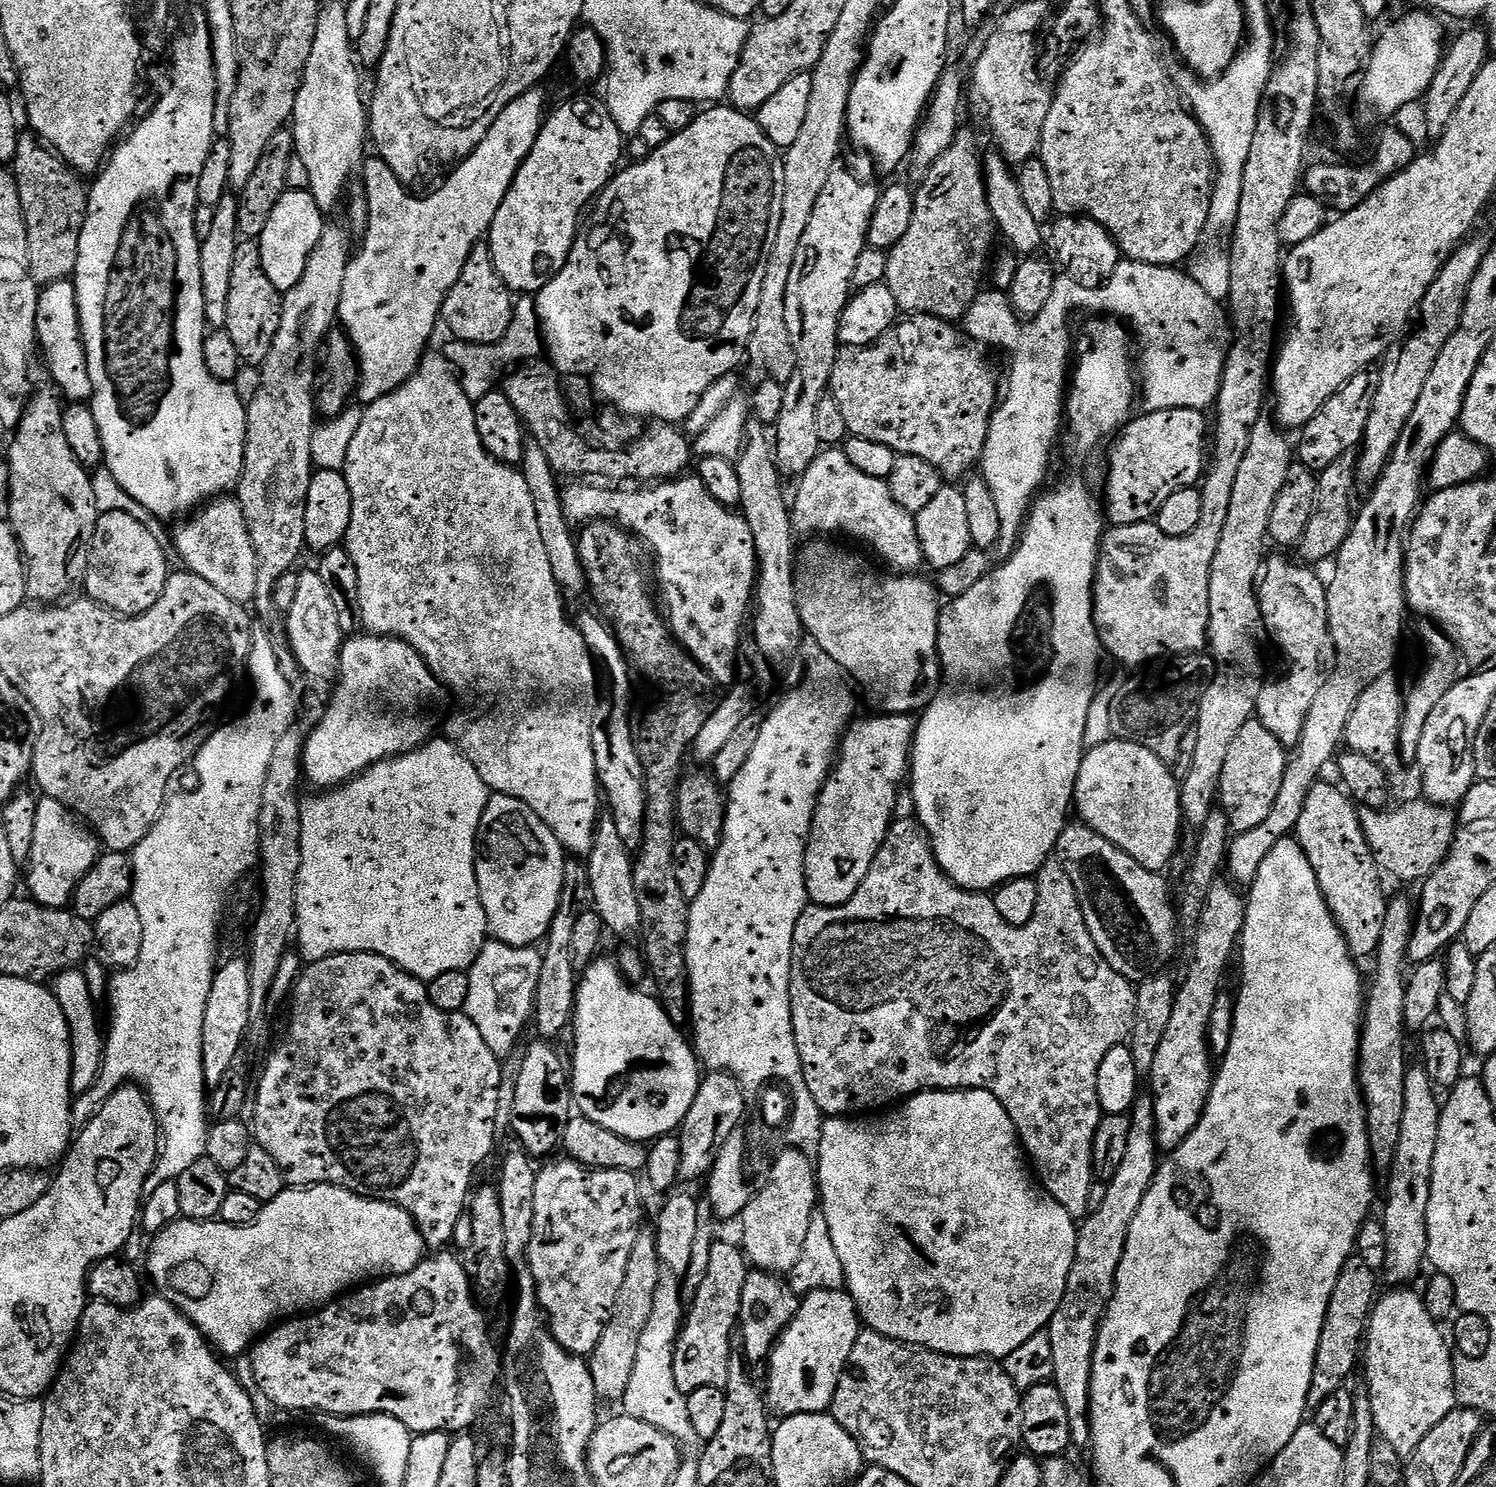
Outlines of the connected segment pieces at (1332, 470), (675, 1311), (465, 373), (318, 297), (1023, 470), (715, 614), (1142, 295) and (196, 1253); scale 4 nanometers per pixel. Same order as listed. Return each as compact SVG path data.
M1355 451L1342 454L1338 462L1326 466L1326 470L1319 473L1318 487L1316 489L1316 511L1313 512L1310 522L1306 528L1306 534L1298 545L1299 559L1305 565L1317 566L1323 560L1331 561L1339 552L1340 547L1346 542L1346 538L1352 529L1354 519L1354 504L1352 508L1352 495L1358 489L1356 479L1356 465L1358 456Z
M667 1270L661 1271L655 1287L651 1313L639 1339L634 1370L631 1371L630 1382L627 1383L622 1399L623 1415L638 1418L662 1430L667 1436L672 1436L677 1442L696 1440L694 1426L690 1426L687 1395L678 1390L678 1382L674 1382L674 1350L686 1314L685 1308L681 1277Z
M524 294L515 301L510 326L498 343L474 344L450 340L446 346L443 345L442 351L444 357L451 362L457 371L464 393L473 402L497 391L505 373L517 366L539 361L544 352L544 337L540 334L540 319L538 318L535 299L531 295Z
M332 222L325 223L322 238L306 262L306 274L298 278L298 286L283 293L282 322L274 346L270 346L270 354L259 369L260 385L252 401L249 399L246 404L248 429L238 499L258 566L258 590L254 601L257 617L277 615L272 597L274 586L278 586L282 574L297 567L300 551L306 548L306 498L314 471L310 438L318 423L314 399L318 353L340 315L342 285L350 259L349 233L345 232Z
M1057 279L1046 310L1042 310L1040 316L1025 320L1012 308L1007 291L984 290L977 295L975 302L968 307L967 314L962 317L962 328L969 341L980 346L989 344L992 348L1001 348L1012 359L1012 369L1008 372L1008 393L1005 396L1003 393L996 413L992 415L990 434L982 450L982 479L990 486L994 502L998 502L998 518L1002 518L1005 539L1019 537L1034 501L1045 487L1043 484L1048 476L1048 467L1052 464L1052 451L1066 424L1066 389L1070 384L1070 361L1074 356L1074 340L1072 344L1072 328L1068 325L1068 319L1076 304L1076 296L1071 287L1073 285L1067 279Z
M685 474L675 480L665 480L651 486L636 486L631 490L617 490L595 482L572 482L567 486L569 488L565 487L562 493L565 518L570 525L583 526L594 520L619 524L624 531L631 532L643 541L651 555L652 552L656 555L654 580L658 585L658 596L666 613L668 627L677 644L681 644L706 669L717 685L731 685L732 671L736 668L736 651L740 648L740 635L744 632L744 623L747 620L749 623L758 581L754 534L750 532L750 526L743 515L722 506L722 502L718 502L718 498L706 490L696 474Z
M1129 263L1127 267L1132 276L1117 275L1111 285L1112 308L1117 312L1117 317L1125 316L1120 318L1127 321L1134 333L1134 344L1138 349L1138 376L1142 381L1142 404L1145 404L1148 412L1179 408L1211 409L1218 398L1224 369L1224 353L1230 340L1230 324L1226 319L1225 309L1212 300L1202 290L1202 286L1198 286L1196 279L1179 267L1163 268L1133 263Z
M317 1184L310 1188L289 1187L282 1194L278 1194L278 1198L263 1205L260 1209L260 1219L245 1228L222 1224L219 1219L206 1221L178 1219L151 1237L150 1247L146 1252L146 1265L148 1264L148 1276L156 1287L153 1289L159 1295L166 1297L199 1330L200 1335L208 1341L209 1345L224 1357L240 1356L244 1351L245 1355L253 1347L254 1341L265 1335L277 1322L295 1317L297 1313L308 1314L313 1310L319 1310L325 1304L331 1304L333 1300L365 1282L375 1282L381 1278L406 1274L418 1267L425 1256L424 1239L421 1238L420 1231L416 1229L410 1214L406 1214L406 1210L388 1204L385 1200L370 1200L366 1196L348 1192L345 1188L335 1188L332 1184Z

